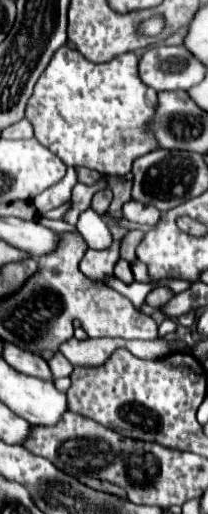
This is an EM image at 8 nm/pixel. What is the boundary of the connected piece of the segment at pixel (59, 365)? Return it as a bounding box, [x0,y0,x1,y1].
[47,353,73,381]

